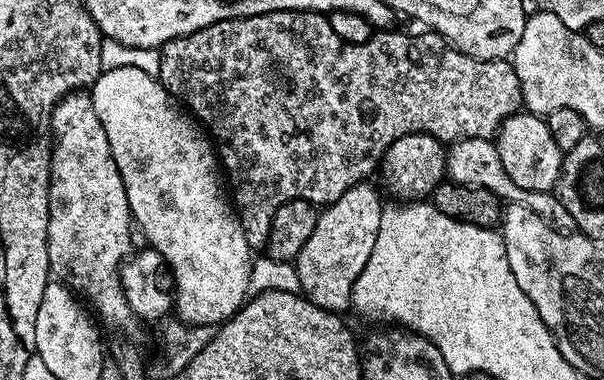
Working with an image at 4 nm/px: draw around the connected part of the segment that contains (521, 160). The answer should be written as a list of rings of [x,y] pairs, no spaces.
[[[517,112],[509,116],[494,135],[498,156],[502,156],[502,166],[510,175],[510,180],[518,188],[530,188],[534,192],[552,192],[557,189],[564,154],[554,144],[547,121],[541,115]]]

